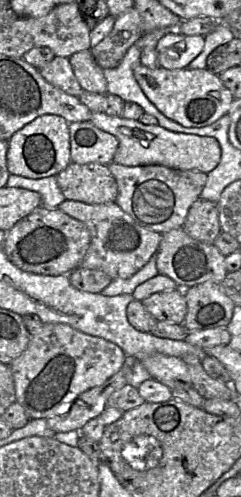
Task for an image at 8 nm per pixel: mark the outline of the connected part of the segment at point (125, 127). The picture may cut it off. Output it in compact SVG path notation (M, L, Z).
M93 112L90 122L118 139L113 162L120 165L162 165L208 174L217 167L221 159L221 147L214 137L172 132L159 125L145 125L139 120L111 116L105 112Z

